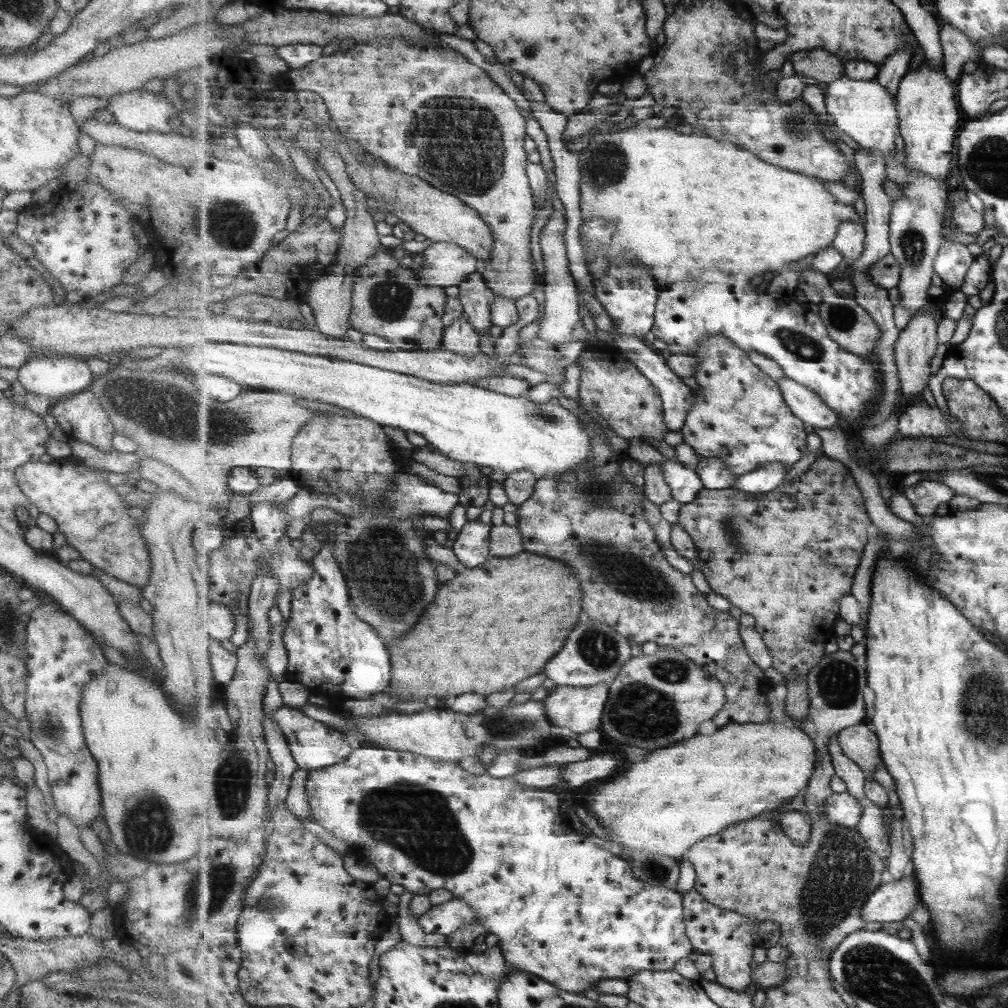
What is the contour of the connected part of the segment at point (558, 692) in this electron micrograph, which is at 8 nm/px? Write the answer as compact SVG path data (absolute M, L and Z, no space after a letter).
M557 686L544 701L546 715L555 727L567 728L573 733L585 734L601 728L605 704L609 701L610 686Z

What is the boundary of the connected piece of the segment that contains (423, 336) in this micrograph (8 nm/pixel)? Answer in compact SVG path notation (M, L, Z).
M381 246L375 258L371 258L367 264L356 270L352 288L350 324L362 334L373 334L387 339L399 350L433 351L434 348L443 346L442 340L447 328L443 322L448 303L447 292L443 287L423 284L415 267L403 268L399 264L399 259L395 260L391 253L390 249Z

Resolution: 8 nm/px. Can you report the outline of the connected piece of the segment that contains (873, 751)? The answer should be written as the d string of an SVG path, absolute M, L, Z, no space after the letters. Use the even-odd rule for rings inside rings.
M869 722L845 728L838 734L844 753L866 773L873 774L881 762L884 764L880 749L881 740Z

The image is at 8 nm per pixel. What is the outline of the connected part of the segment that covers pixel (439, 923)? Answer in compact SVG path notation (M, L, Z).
M454 898L431 907L417 920L420 928L427 934L449 936L457 928L479 923L474 910L466 902Z

